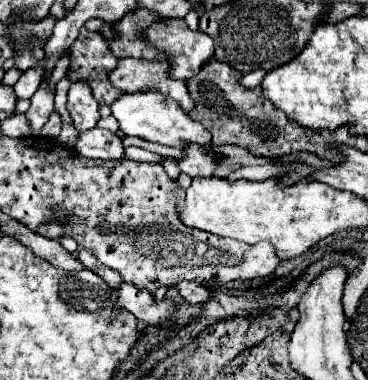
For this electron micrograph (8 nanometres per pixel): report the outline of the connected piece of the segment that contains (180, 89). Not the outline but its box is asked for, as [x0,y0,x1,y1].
[110,59,194,113]

